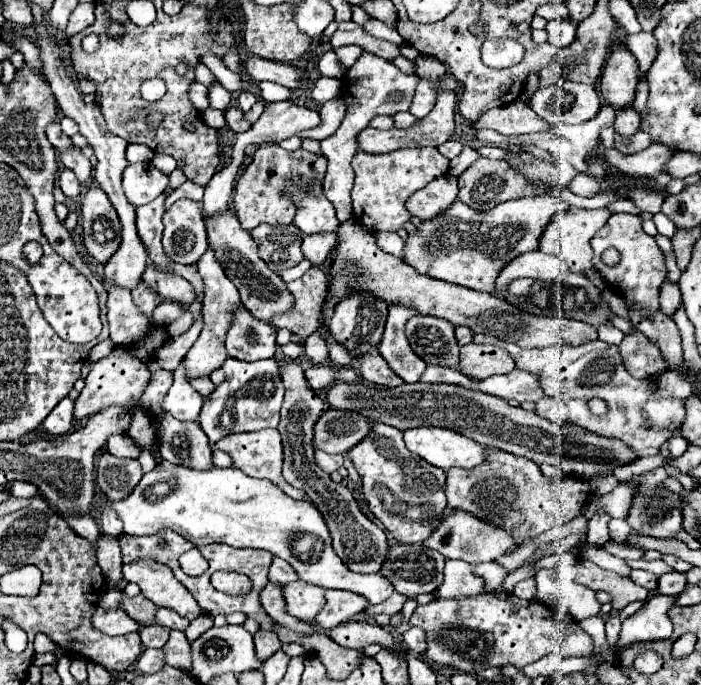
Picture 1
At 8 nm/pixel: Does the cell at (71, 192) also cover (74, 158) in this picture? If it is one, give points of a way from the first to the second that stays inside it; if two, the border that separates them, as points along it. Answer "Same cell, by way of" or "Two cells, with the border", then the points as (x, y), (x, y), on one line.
Two cells, with the border (62, 167), (68, 167), (69, 169), (72, 169), (74, 171), (76, 178), (80, 181), (81, 189), (83, 191)

